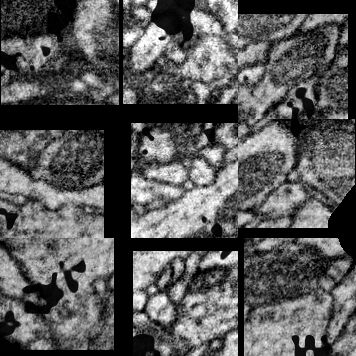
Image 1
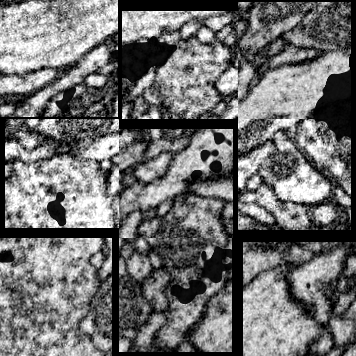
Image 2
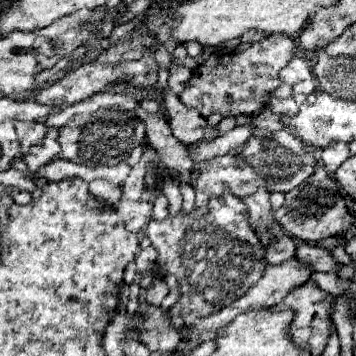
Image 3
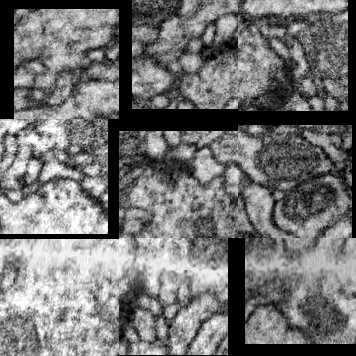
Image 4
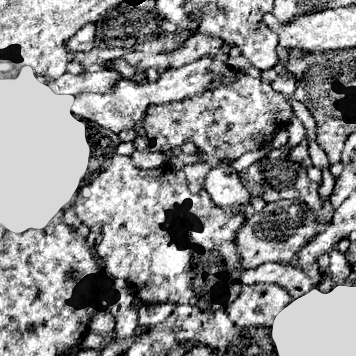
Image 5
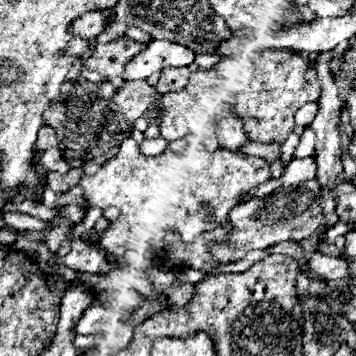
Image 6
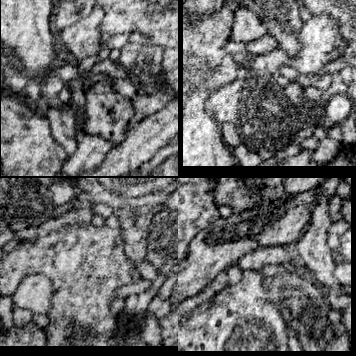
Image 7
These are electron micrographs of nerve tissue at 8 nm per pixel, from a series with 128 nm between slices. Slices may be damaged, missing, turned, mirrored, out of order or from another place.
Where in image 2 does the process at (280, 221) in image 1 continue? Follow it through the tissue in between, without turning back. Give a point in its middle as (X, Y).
(291, 219)

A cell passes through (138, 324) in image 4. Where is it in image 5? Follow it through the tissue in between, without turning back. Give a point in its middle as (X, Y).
(103, 323)

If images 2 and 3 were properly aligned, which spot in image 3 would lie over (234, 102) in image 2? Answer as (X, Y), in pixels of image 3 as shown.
(264, 113)

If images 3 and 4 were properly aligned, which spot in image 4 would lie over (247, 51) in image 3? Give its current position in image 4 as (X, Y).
(240, 35)

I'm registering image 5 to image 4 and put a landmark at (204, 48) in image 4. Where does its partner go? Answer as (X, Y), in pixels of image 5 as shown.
(172, 77)

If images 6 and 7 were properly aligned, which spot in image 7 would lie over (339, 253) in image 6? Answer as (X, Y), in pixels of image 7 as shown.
(332, 257)

